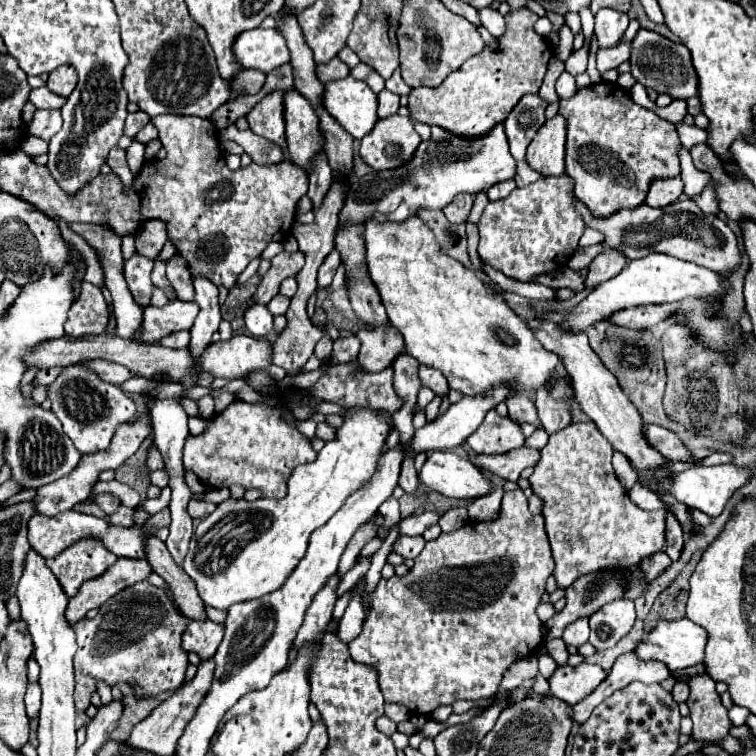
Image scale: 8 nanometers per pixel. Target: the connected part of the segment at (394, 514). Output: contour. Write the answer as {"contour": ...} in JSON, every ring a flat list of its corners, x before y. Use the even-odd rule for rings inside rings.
{"contour":[[391,496,382,503,378,511,383,515,384,523,379,528,376,537,385,540,390,529,401,520,399,502]]}

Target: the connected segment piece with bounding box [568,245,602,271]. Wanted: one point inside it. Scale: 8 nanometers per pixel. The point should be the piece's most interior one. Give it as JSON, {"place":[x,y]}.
{"place":[583,257]}

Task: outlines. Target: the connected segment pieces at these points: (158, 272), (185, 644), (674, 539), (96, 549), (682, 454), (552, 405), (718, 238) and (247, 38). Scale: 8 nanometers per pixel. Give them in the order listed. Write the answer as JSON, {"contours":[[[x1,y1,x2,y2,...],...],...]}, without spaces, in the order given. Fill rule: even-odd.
{"contours":[[[154,259,154,271,152,271,152,279,154,279,154,285,156,287,160,287,160,289,164,289,166,291,166,295,170,295,170,299,174,299,176,297,176,291,168,285,168,279,166,279,166,273,164,273,164,263,160,263,158,259]],[[190,621,182,635,182,649,192,651,200,657,200,661,208,661,214,657,218,643,222,641,222,627,214,625,214,621]],[[668,513,666,517,666,555,672,561,678,561,682,549,684,549,684,533,678,527,678,521,674,519,674,515]],[[86,537,66,547,60,555,46,559,46,565,58,579,62,591,74,597,84,581,100,577,116,559,118,557,110,553,100,539]],[[646,425,646,439,650,439,650,445,654,445,666,459,680,461,680,463,694,463,694,455,690,449,678,439,676,433,660,427,660,425]],[[538,389,534,405,540,417,540,425,546,433,556,433,572,423,572,401,554,399,546,389]],[[690,199,676,201,660,209,642,205,642,207,636,207,634,211,618,211,618,215,610,219,590,219,590,211,586,211,582,203,578,201,574,203,582,211,586,225,604,233,606,235,604,243,622,251,628,259,640,259,642,255,648,255,648,253,664,253,684,261,692,261,716,273,732,273,736,265,740,263,738,241,734,233,728,229,728,225,720,221,716,215,704,213]],[[250,29,238,35,234,43,234,55,244,69,260,69,270,73,272,69,290,61,286,39,276,29]]]}

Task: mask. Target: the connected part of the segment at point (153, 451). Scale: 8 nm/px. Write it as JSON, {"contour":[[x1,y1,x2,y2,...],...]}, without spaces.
{"contour":[[154,445,148,449,146,465,148,465,148,469,150,469,150,471,156,471,156,469,164,469,164,467,162,467,162,457,158,455,158,449,156,449]]}

